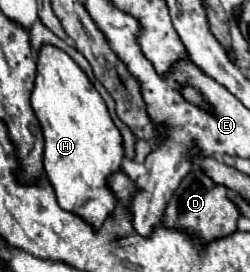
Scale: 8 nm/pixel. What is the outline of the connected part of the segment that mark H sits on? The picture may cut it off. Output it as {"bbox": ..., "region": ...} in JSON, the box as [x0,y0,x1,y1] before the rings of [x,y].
{"bbox":[31,45,123,227],"region":[[[41,45],[37,53],[37,77],[31,107],[43,131],[43,169],[65,211],[73,211],[99,227],[115,207],[107,191],[107,175],[121,169],[123,139],[113,125],[107,105],[81,67],[61,49]]]}

